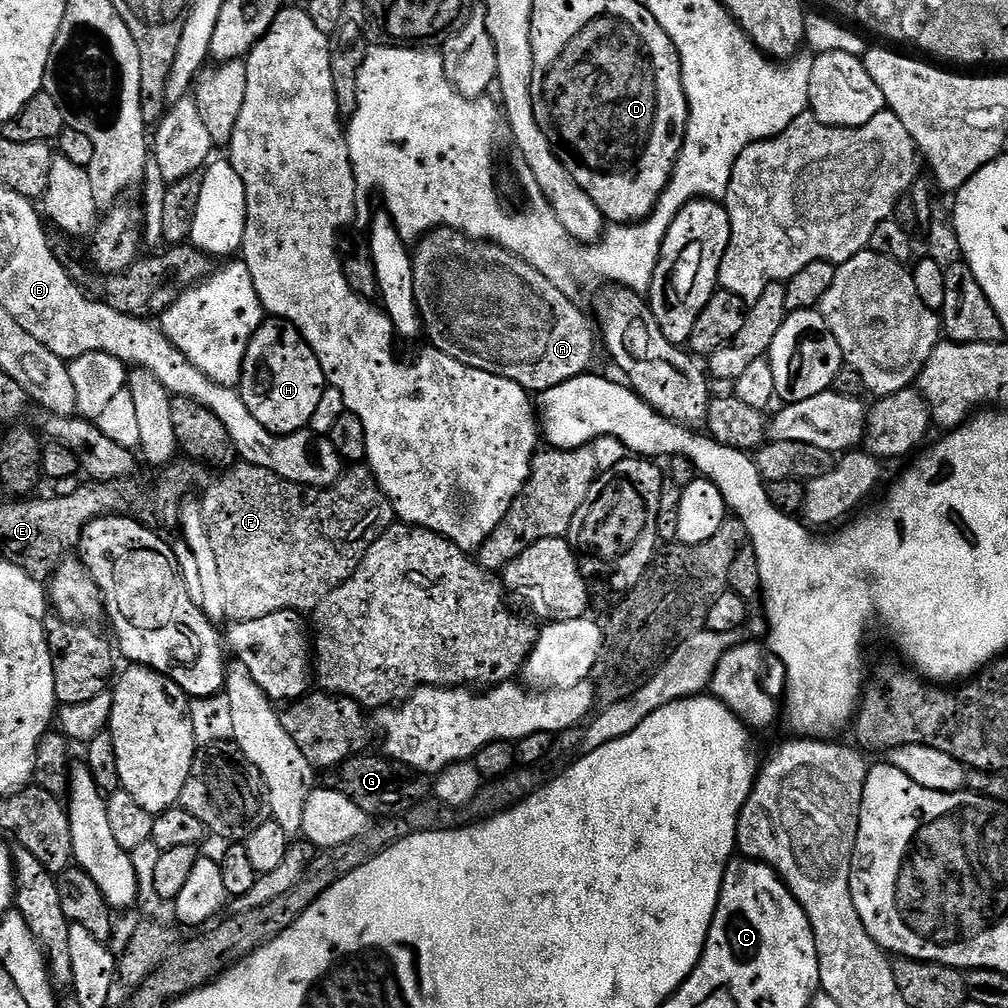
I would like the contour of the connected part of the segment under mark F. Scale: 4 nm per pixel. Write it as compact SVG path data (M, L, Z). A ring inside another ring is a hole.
M240 462L237 468L232 468L221 480L216 480L207 485L208 493L202 496L204 518L208 521L208 533L214 542L214 554L218 554L218 574L222 578L222 590L226 590L228 612L237 616L237 621L257 620L266 618L266 614L275 612L297 611L301 614L311 613L330 595L338 586L342 586L356 572L356 567L370 550L370 546L383 532L388 531L394 523L392 503L388 501L386 493L380 489L376 475L367 466L356 466L353 472L345 471L334 486L327 488L314 488L306 484L295 484L282 478L277 472L263 468L251 462Z

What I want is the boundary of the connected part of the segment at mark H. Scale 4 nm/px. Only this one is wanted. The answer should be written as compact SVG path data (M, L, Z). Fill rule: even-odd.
M279 318L265 319L248 347L249 357L260 356L260 369L256 372L256 397L251 397L250 407L264 426L272 432L287 434L307 429L314 418L314 412L322 400L326 387L326 377L316 351L308 345L303 334L290 320Z

